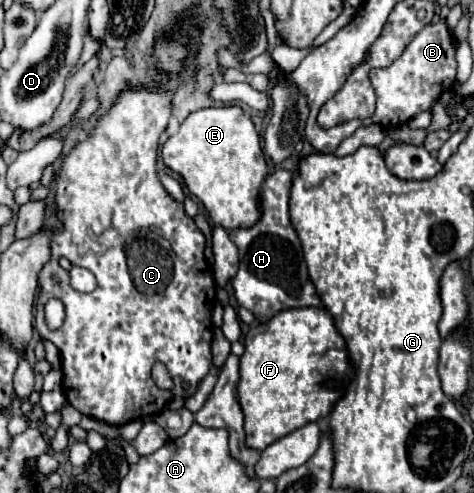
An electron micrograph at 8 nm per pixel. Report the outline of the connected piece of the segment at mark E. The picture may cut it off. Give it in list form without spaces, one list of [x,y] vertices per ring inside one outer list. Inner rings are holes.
[[[222,106],[222,108],[202,108],[202,110],[192,112],[182,122],[180,130],[164,142],[162,160],[172,172],[182,176],[190,194],[196,196],[204,204],[204,208],[214,224],[218,224],[226,230],[236,230],[236,228],[250,228],[258,222],[258,218],[260,218],[258,194],[260,194],[260,186],[268,174],[268,166],[266,166],[266,160],[264,160],[264,154],[260,148],[258,132],[254,130],[252,120],[244,116],[242,108]]]

